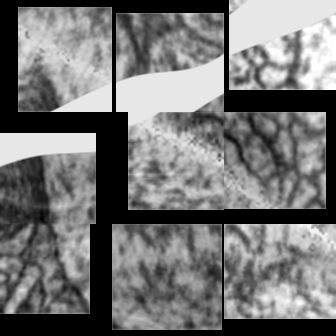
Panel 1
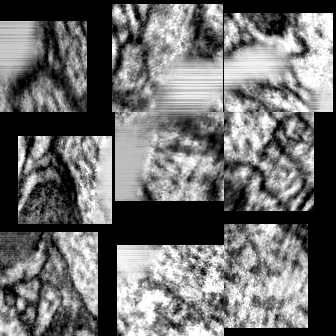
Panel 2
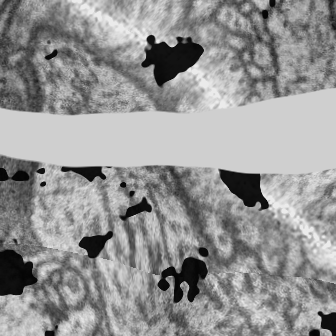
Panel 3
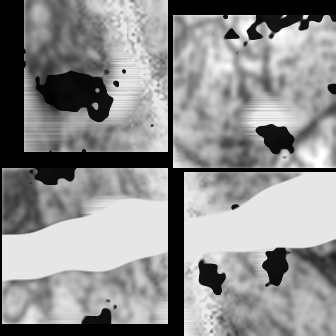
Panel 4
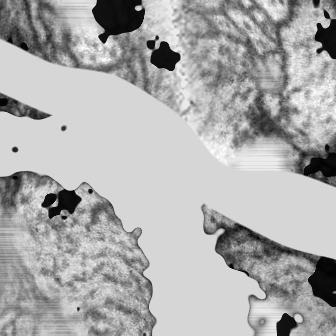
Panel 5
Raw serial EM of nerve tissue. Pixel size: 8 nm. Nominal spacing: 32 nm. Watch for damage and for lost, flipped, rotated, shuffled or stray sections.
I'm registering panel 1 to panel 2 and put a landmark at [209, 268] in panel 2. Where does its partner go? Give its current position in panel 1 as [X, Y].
[219, 202]

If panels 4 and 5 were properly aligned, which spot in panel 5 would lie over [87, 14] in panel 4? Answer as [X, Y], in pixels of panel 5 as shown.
[48, 12]

